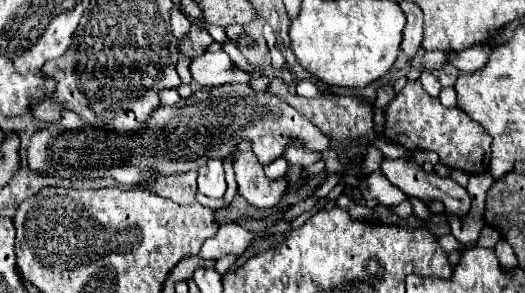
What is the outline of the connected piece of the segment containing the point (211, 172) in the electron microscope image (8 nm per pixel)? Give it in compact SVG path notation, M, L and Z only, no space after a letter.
M212 159L204 167L198 169L198 191L214 199L224 197L226 181L224 181L224 169L222 169L220 159Z

